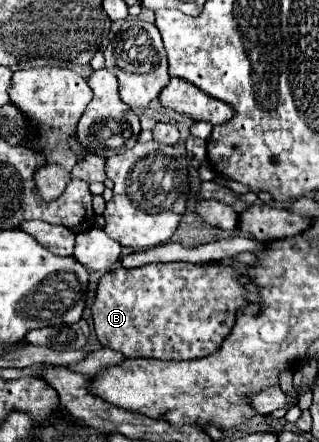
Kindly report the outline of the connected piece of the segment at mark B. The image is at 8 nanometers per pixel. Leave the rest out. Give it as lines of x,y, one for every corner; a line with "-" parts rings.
148,263
136,269
116,267
106,273
96,291
92,317
98,341
104,347
120,351
124,357
152,359
200,359
216,353
236,323
236,311
246,307
246,289
238,281
238,271
220,263

